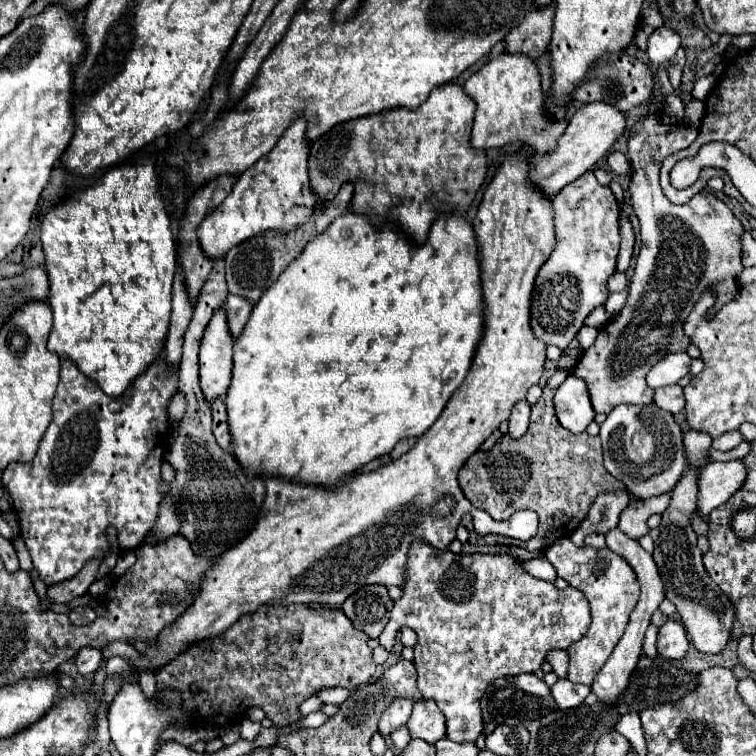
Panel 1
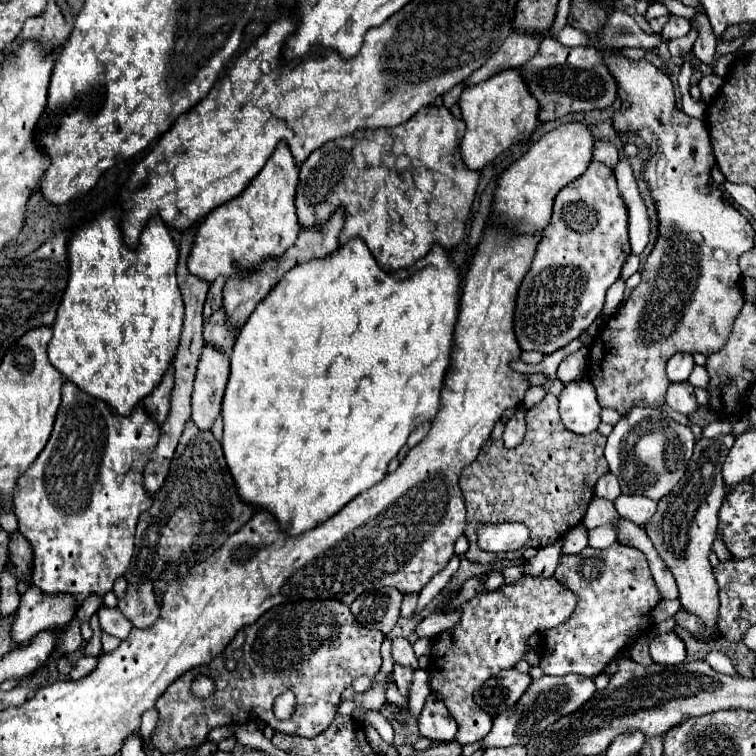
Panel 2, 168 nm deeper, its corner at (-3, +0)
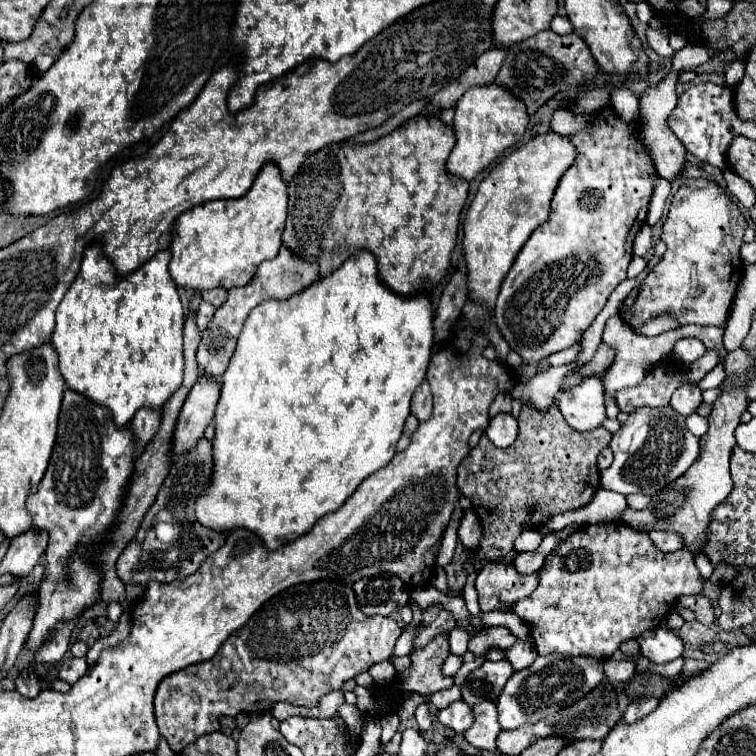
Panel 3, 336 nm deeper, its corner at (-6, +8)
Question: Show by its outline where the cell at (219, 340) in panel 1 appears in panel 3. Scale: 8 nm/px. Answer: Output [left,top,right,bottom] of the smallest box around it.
[175,376,221,456]

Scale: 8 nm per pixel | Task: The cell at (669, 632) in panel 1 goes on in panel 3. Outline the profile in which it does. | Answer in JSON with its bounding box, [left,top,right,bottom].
[639,628,685,664]

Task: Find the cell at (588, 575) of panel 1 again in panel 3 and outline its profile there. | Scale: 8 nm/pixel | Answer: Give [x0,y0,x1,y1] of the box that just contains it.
[513,522,701,660]

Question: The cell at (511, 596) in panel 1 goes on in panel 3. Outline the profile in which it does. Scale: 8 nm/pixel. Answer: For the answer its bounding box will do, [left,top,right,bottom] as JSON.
[465,702,499,750]

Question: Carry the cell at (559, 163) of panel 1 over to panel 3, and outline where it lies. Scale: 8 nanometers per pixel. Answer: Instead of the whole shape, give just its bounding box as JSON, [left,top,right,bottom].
[463,130,575,308]

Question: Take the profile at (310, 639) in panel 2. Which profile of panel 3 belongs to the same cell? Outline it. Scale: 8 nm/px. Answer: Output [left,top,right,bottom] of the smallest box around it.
[155,580,401,754]

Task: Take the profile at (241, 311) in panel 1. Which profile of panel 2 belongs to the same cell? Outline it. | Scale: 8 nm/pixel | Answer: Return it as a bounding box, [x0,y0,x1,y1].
[204,310,234,352]

